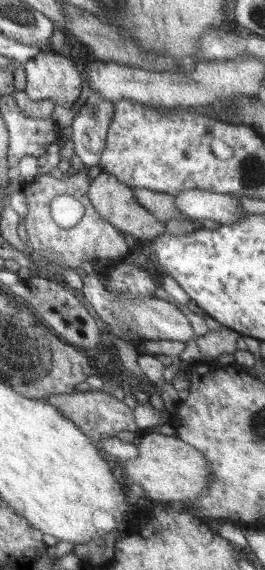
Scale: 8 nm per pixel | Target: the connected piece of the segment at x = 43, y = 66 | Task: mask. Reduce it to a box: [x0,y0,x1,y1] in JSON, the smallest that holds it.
[21,50,85,109]

